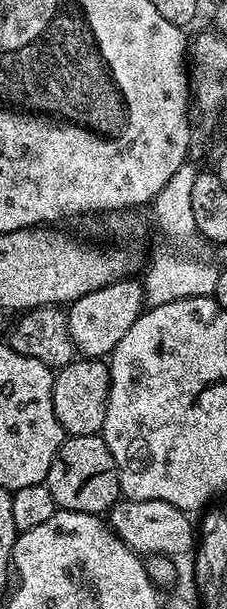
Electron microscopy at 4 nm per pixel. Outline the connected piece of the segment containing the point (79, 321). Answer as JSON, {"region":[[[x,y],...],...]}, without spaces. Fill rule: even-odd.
{"region":[[[124,279],[113,283],[106,289],[89,291],[89,295],[81,295],[81,299],[70,302],[66,310],[67,322],[75,348],[84,358],[103,359],[110,355],[117,343],[136,323],[145,310],[145,289],[132,279]]]}

